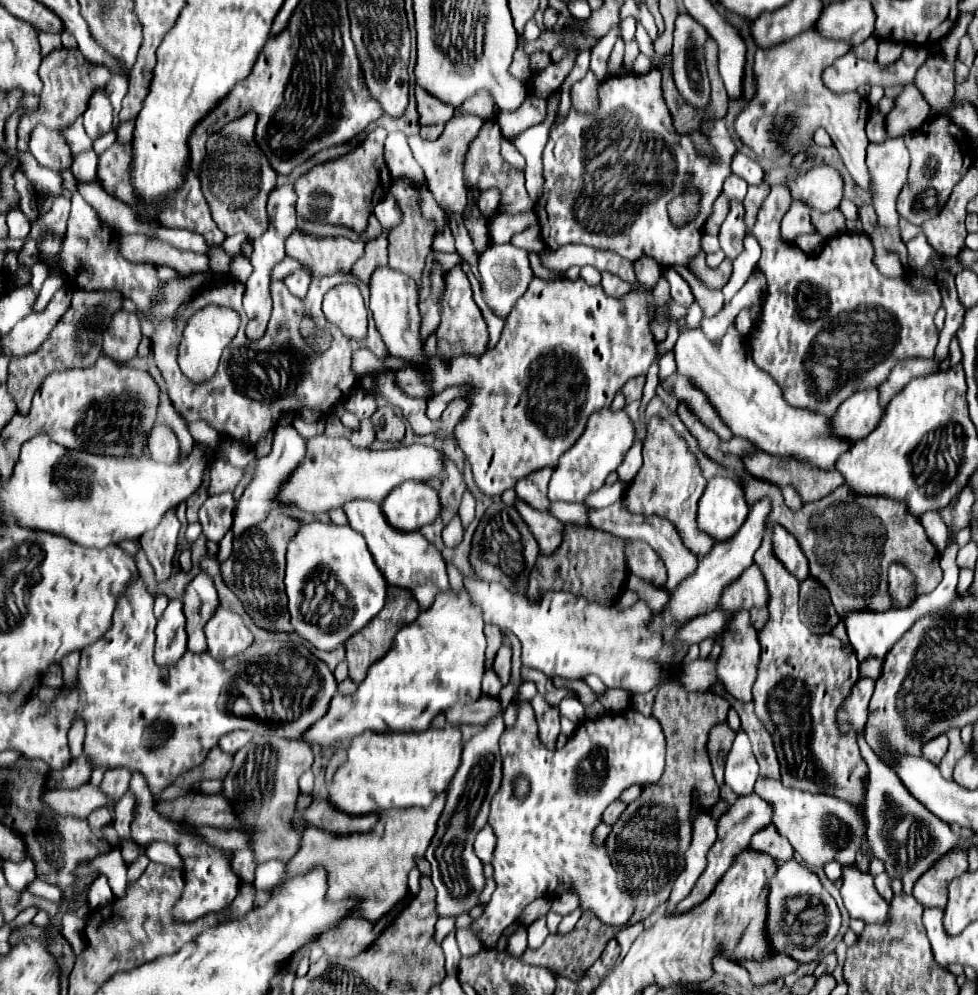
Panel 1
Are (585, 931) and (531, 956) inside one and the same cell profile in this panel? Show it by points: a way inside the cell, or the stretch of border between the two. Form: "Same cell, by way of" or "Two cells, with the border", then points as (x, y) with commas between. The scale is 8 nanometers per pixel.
Same cell, by way of (557, 947)

